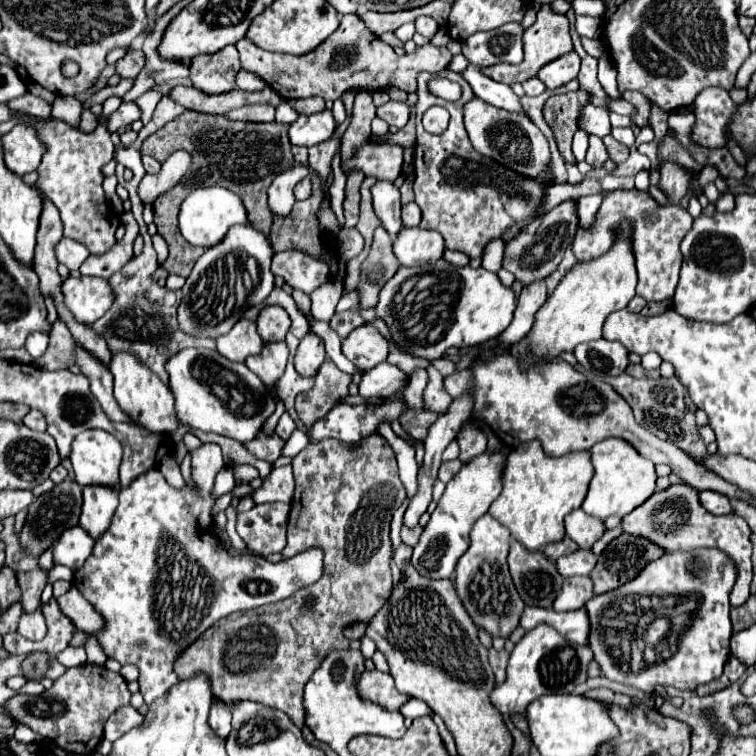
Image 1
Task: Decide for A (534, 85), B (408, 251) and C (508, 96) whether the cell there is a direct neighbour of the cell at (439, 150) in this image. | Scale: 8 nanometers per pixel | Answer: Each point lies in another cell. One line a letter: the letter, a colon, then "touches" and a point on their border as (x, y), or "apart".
A: apart
B: touches (437, 232)
C: touches (467, 83)

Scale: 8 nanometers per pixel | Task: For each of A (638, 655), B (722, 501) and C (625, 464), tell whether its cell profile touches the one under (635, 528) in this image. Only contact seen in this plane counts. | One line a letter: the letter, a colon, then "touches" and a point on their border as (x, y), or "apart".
A: touches (719, 550)
B: touches (709, 511)
C: touches (639, 505)

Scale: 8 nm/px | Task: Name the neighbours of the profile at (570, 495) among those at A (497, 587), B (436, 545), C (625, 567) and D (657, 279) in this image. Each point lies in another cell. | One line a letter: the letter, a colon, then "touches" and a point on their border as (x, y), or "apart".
A: touches (500, 523)
B: touches (500, 481)
C: apart
D: apart

